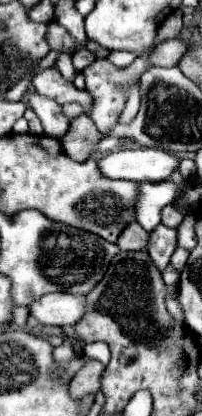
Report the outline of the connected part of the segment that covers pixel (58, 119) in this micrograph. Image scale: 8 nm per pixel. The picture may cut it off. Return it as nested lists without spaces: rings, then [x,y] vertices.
[[[30,93],[28,95],[28,107],[34,109],[34,113],[40,117],[42,125],[44,125],[44,133],[48,137],[60,137],[68,131],[70,123],[62,113],[62,107],[50,99],[50,97],[42,97],[40,93]]]

